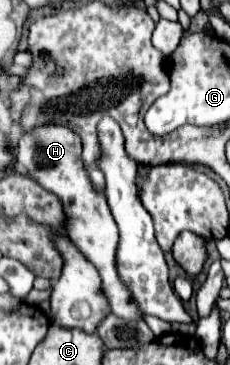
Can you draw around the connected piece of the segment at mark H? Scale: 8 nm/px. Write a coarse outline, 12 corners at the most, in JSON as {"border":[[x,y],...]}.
{"border":[[59,125],[25,133],[17,161],[57,193],[69,239],[111,313],[143,319],[119,277],[117,223]]}

